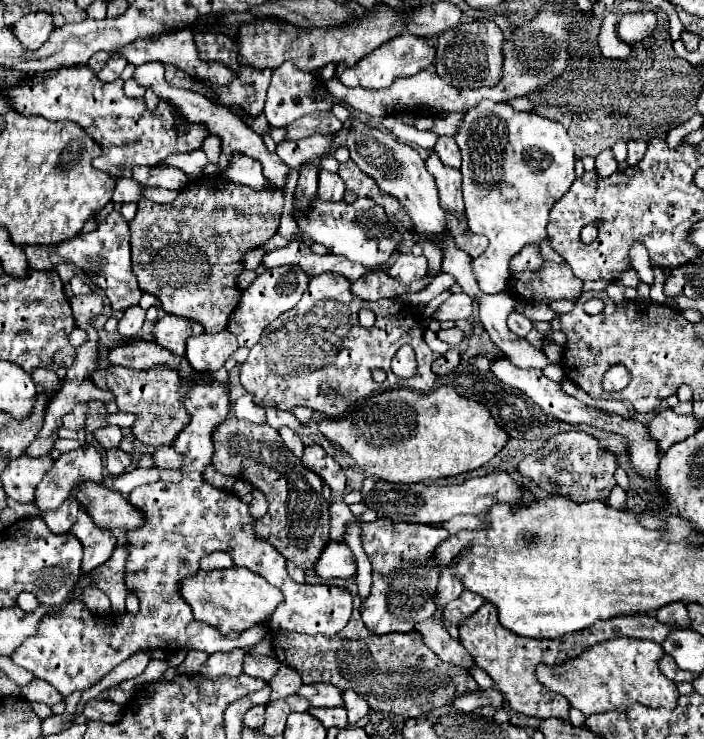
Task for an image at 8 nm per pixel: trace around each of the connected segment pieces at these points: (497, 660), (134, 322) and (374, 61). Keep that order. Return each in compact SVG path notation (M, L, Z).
M485 602L475 614L471 614L459 624L459 642L471 654L475 664L495 680L497 688L501 690L501 694L505 696L507 704L513 710L535 718L557 716L569 720L569 702L557 692L549 692L547 696L547 688L535 678L535 666L539 662L559 664L565 662L567 658L575 658L585 650L583 642L575 642L575 648L561 648L563 640L555 642L555 640L533 640L519 636L499 624L497 610L491 602Z
M139 304L129 306L125 310L125 314L123 314L123 318L119 320L119 332L125 334L127 338L131 338L131 336L135 336L139 332L143 322L145 322L145 308L141 308Z
M401 34L399 38L393 38L391 42L383 44L379 50L373 50L369 56L361 58L357 64L353 66L337 66L337 78L345 84L345 86L361 86L361 88L387 88L393 84L395 78L403 78L403 76L413 76L419 70L425 70L427 66L433 64L435 58L435 46L433 40L429 38L419 38L419 36L411 36L411 34Z

